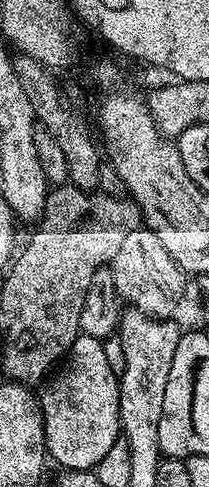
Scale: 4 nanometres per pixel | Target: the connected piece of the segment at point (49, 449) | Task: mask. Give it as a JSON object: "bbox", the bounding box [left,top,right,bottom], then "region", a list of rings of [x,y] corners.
{"bbox":[39,335,121,470],"region":[[[77,335],[52,376],[53,381],[39,395],[46,452],[64,470],[92,470],[121,437],[120,380],[105,346],[90,335]]]}

